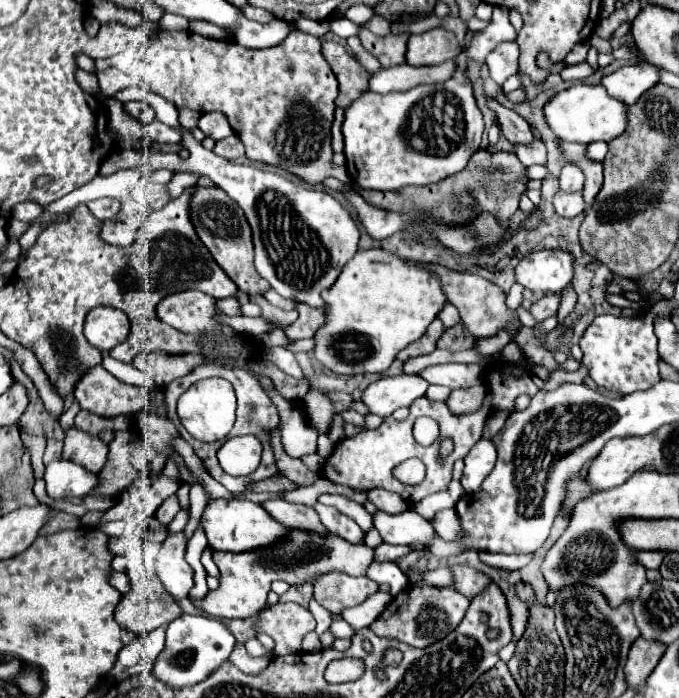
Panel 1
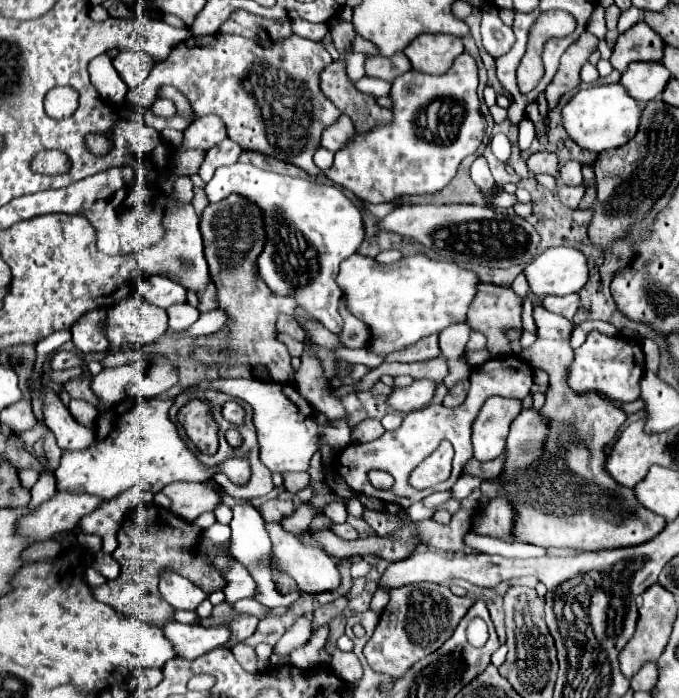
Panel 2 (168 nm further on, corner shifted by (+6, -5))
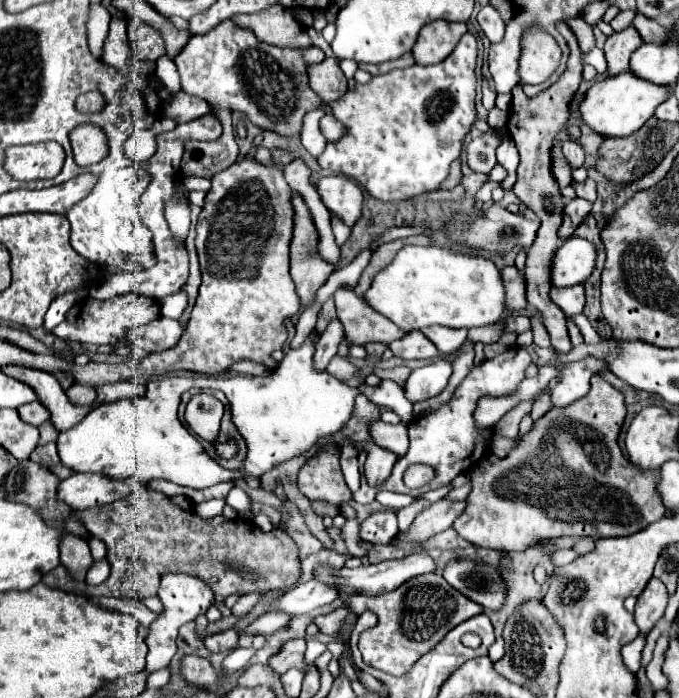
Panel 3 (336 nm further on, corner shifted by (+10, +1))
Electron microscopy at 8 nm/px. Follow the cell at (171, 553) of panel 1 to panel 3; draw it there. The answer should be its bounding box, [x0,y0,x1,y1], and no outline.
[146,573,214,673]

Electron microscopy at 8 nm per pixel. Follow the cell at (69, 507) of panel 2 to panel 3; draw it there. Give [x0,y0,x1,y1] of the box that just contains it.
[58,473,132,511]

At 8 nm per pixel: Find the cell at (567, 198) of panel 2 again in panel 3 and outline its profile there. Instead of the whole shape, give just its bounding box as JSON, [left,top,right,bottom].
[572,177,596,201]

